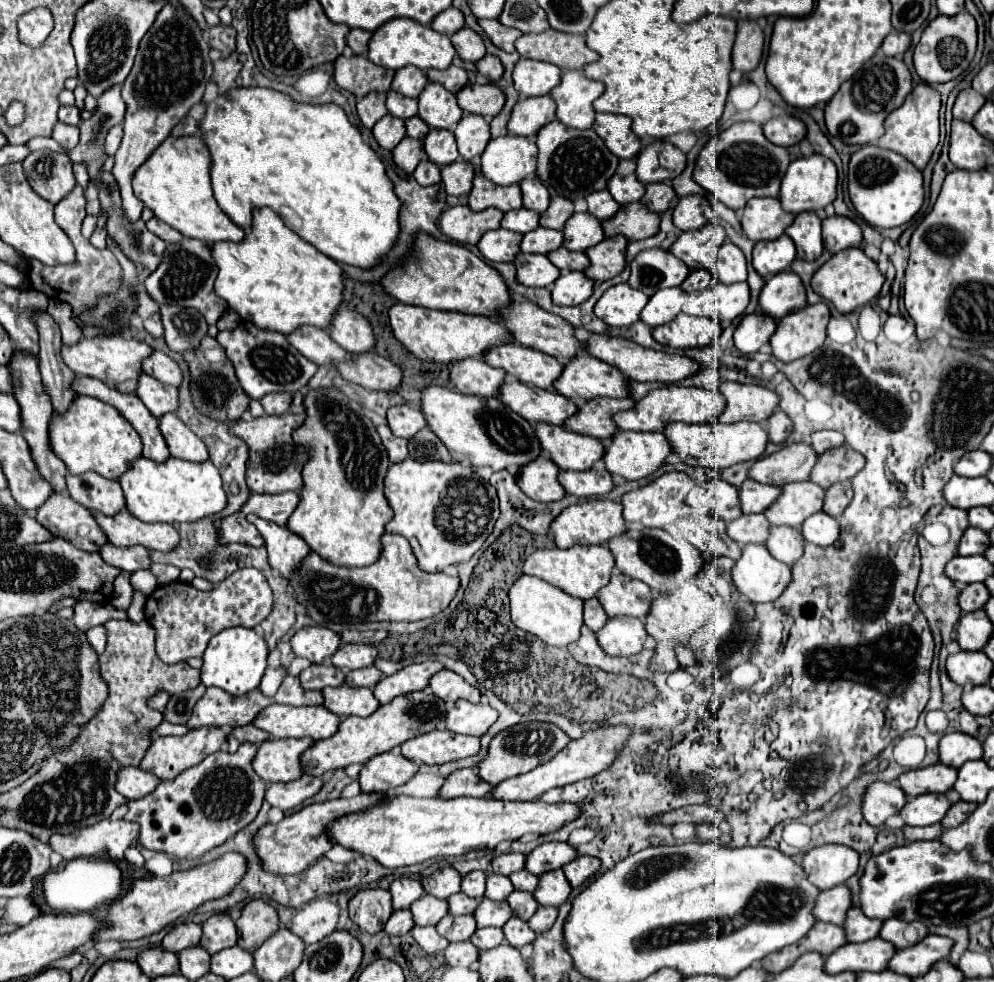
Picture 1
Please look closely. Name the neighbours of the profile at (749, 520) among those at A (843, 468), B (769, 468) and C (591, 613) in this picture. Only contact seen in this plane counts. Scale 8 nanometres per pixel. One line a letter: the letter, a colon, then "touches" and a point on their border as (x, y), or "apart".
A: apart
B: apart
C: apart

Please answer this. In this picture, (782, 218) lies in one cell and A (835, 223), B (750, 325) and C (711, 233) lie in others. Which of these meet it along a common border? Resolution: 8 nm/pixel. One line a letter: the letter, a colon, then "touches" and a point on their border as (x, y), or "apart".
A: apart
B: apart
C: apart

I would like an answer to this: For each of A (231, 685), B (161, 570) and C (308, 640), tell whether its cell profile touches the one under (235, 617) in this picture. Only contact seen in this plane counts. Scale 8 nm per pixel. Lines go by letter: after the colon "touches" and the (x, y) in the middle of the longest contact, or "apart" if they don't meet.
A: touches (221, 631)
B: touches (168, 582)
C: apart

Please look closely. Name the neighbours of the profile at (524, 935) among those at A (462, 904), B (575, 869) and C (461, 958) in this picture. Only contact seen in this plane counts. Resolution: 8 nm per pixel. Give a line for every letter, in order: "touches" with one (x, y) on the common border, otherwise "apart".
A: apart
B: apart
C: apart

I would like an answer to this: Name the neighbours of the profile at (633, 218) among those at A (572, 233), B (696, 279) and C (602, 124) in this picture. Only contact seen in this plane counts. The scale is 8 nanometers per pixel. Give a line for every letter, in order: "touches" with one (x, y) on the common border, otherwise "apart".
A: touches (602, 230)
B: apart
C: apart

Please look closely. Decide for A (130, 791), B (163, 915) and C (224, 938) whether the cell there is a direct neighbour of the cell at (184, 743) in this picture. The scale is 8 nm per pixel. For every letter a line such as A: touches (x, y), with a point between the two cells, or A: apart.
A: touches (151, 772)
B: apart
C: apart

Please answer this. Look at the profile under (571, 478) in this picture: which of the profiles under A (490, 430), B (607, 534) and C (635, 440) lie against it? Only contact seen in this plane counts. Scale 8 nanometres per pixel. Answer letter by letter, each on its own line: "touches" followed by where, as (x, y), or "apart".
A: apart
B: touches (591, 497)
C: touches (611, 472)

